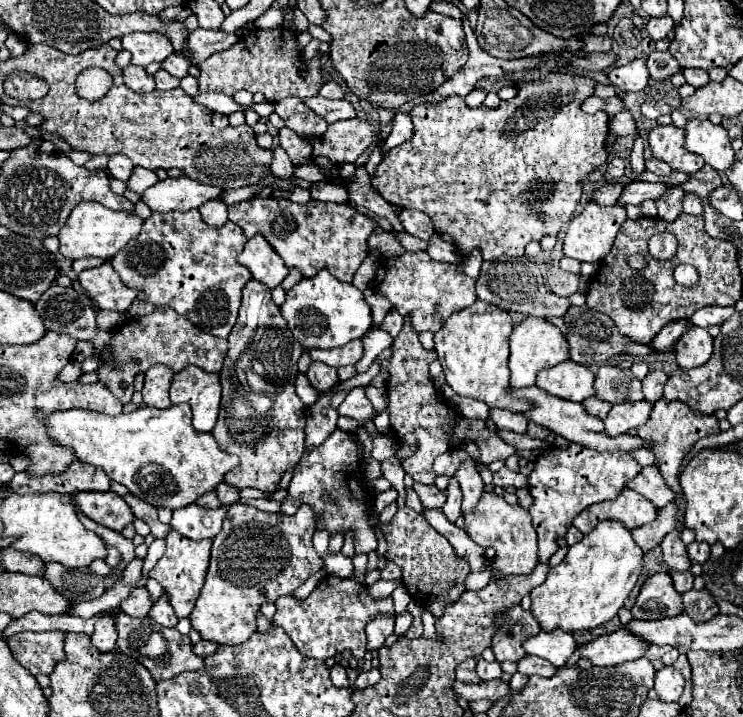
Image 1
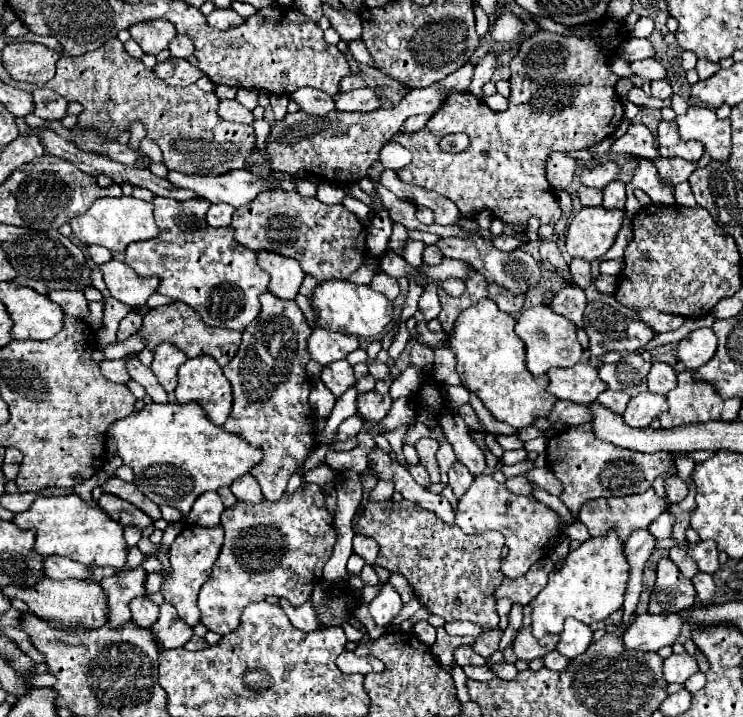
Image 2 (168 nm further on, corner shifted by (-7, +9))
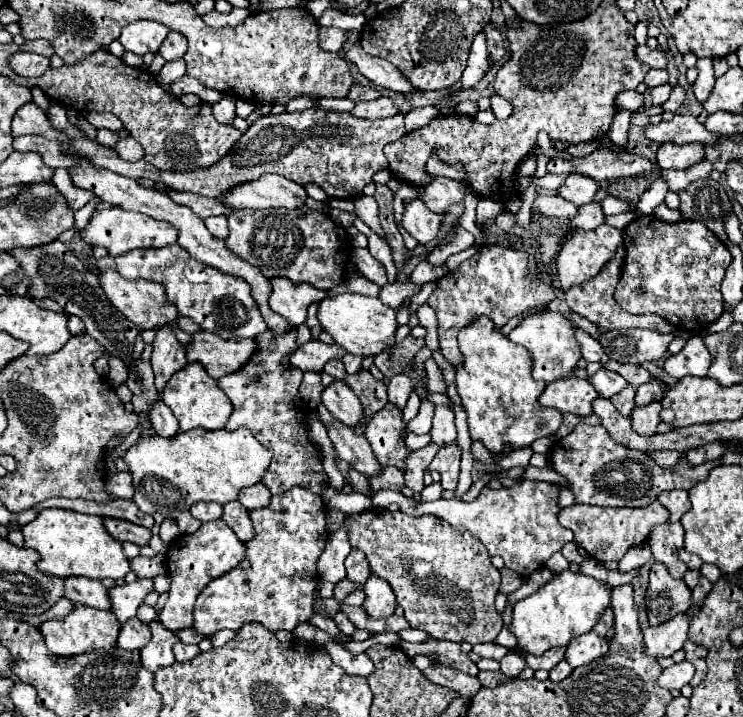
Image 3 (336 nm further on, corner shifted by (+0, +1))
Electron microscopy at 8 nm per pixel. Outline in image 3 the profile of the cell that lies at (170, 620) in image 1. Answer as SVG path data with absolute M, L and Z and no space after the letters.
M153 620L149 624L153 636L149 640L149 644L145 646L145 650L141 650L141 664L155 672L157 668L161 666L169 666L175 662L175 656L173 656L173 646L179 642L177 634L169 632L167 628L161 626L161 622Z

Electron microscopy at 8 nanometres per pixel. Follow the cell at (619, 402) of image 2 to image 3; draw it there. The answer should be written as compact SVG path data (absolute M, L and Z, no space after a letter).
M625 388L617 396L613 396L611 402L619 410L621 416L629 416L631 410L633 410L633 406L635 406L635 400L633 398L635 398L635 388Z

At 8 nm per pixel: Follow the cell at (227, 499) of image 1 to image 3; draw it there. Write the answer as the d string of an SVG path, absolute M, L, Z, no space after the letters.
M259 482L259 484L247 486L245 490L239 490L237 500L251 512L251 510L257 510L257 508L267 506L269 500L271 500L271 492L267 490L267 486L263 486L263 484Z

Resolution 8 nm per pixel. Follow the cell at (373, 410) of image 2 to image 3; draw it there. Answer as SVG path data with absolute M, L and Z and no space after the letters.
M393 404L381 408L365 424L363 436L369 440L381 466L397 466L401 470L405 468L405 456L409 454L409 450L401 440L403 432L405 424L401 422L401 410Z

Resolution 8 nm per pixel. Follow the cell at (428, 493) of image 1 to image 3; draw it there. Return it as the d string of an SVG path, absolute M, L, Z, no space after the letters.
M387 466L387 468L383 468L381 476L369 478L369 482L371 482L371 488L375 492L381 490L381 488L389 488L389 490L401 492L405 488L405 472L397 470L395 466Z

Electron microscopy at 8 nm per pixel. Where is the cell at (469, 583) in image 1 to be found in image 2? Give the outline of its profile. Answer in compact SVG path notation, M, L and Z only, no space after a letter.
M490 474L476 476L468 492L458 500L456 526L466 534L476 534L484 530L498 530L506 538L508 556L502 560L502 572L508 578L520 578L534 562L548 556L550 550L560 540L560 520L554 510L538 502L532 496L512 494L504 484L498 484Z

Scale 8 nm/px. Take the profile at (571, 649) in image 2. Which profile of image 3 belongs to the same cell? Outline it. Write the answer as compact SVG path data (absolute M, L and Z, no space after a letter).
M587 632L581 634L577 638L573 638L573 642L569 642L567 652L565 652L565 660L577 668L583 664L589 664L591 660L603 656L609 650L609 640L597 636L595 632Z

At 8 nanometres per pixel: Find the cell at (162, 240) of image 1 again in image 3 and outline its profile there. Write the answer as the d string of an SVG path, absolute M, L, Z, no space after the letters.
M165 246L165 248L141 248L131 250L123 256L115 258L117 272L123 278L137 280L153 280L165 286L167 302L173 302L181 316L191 318L203 330L219 334L219 336L237 336L237 338L255 338L267 326L261 318L257 302L253 302L253 294L249 284L243 278L233 278L213 266L201 264L191 258L181 246Z

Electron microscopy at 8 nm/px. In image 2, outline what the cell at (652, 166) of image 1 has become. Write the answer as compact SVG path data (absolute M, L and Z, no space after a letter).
M632 122L624 136L616 138L610 146L610 154L634 154L642 158L656 158L658 150L654 146L652 132L642 122Z

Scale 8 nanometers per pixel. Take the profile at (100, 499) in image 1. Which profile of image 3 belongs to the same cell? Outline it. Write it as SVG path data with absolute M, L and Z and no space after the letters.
M105 518L103 520L105 528L109 530L109 534L121 542L129 540L129 542L135 542L137 546L145 546L151 538L151 530L149 528L141 528L137 524L131 524L131 522L125 522L125 520L117 520L117 518Z

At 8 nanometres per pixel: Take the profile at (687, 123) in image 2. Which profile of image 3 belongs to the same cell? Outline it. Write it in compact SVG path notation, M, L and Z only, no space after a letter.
M675 114L673 120L661 122L657 126L649 124L645 128L645 136L655 142L675 142L679 146L689 142L701 142L703 146L713 146L721 142L721 136L705 130L705 126L695 116L683 116L683 114Z

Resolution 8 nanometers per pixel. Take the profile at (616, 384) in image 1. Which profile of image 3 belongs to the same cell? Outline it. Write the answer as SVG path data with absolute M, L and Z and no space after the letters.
M605 368L599 370L597 374L593 374L589 378L589 382L595 386L599 396L603 396L603 398L611 398L611 396L619 394L627 386L627 380L621 374L613 372L613 370L605 370Z

